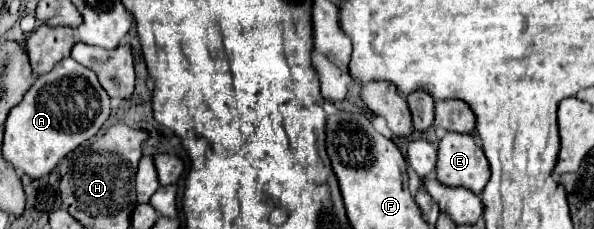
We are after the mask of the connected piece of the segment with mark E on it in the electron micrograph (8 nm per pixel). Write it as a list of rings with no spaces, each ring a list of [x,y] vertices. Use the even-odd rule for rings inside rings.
[[[446,132],[438,144],[438,162],[436,162],[436,180],[450,188],[468,188],[470,192],[480,194],[490,178],[490,164],[470,134]]]

